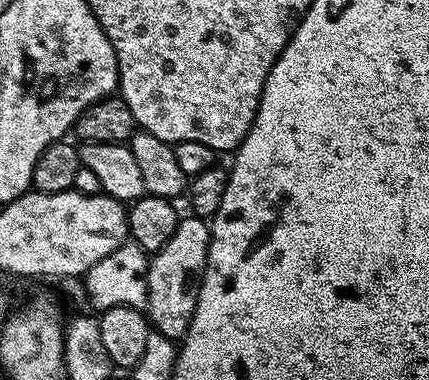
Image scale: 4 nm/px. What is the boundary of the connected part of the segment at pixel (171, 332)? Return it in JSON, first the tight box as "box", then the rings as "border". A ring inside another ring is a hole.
{"box":[146,214,212,342],"border":[[[193,214],[185,215],[178,222],[170,242],[162,246],[148,261],[148,301],[146,315],[155,331],[173,342],[183,341],[196,309],[196,295],[204,267],[208,261],[208,247],[212,241],[212,230],[207,219]]]}

